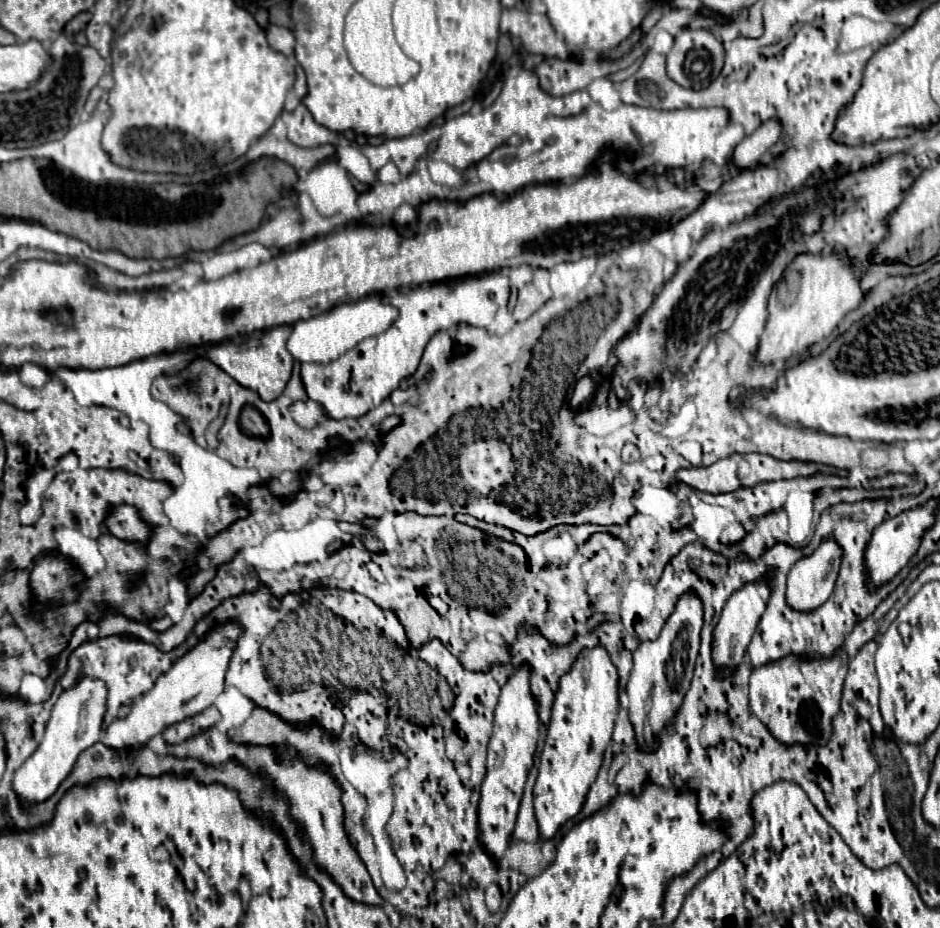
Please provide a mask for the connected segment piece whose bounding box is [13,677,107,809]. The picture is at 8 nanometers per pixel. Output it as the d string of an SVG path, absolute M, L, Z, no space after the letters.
M89 677L79 679L79 683L73 689L61 693L59 701L53 707L43 741L39 743L35 753L15 771L13 777L13 791L25 809L33 803L47 801L57 791L61 781L71 773L77 757L101 739L105 695L107 695L105 683Z

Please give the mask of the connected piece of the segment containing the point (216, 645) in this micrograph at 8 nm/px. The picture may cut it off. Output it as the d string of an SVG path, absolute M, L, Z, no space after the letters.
M235 621L223 625L223 629L211 631L197 647L193 647L185 657L181 657L177 663L173 663L173 667L157 679L157 683L151 691L147 691L143 697L133 699L129 713L121 719L115 719L105 729L105 737L101 739L101 743L115 751L121 751L121 753L139 749L139 747L147 745L149 739L163 733L167 729L167 725L185 721L185 719L201 713L209 705L213 705L215 699L223 691L223 681L225 681L225 671L229 665L231 649L233 649L239 633L241 633L241 629Z

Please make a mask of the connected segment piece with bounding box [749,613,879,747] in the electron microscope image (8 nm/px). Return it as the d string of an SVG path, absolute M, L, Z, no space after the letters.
M877 613L855 625L845 645L831 659L807 661L799 655L789 655L777 663L763 665L751 671L749 705L751 713L763 721L769 733L783 745L827 745L833 733L833 717L839 713L841 689L847 675L849 659L875 637L879 629Z

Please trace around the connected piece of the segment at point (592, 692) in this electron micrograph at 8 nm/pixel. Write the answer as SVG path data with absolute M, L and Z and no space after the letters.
M603 647L583 649L573 669L561 677L533 787L535 817L539 823L539 835L545 841L553 839L559 827L581 811L589 787L597 777L619 711L617 681L617 669Z

